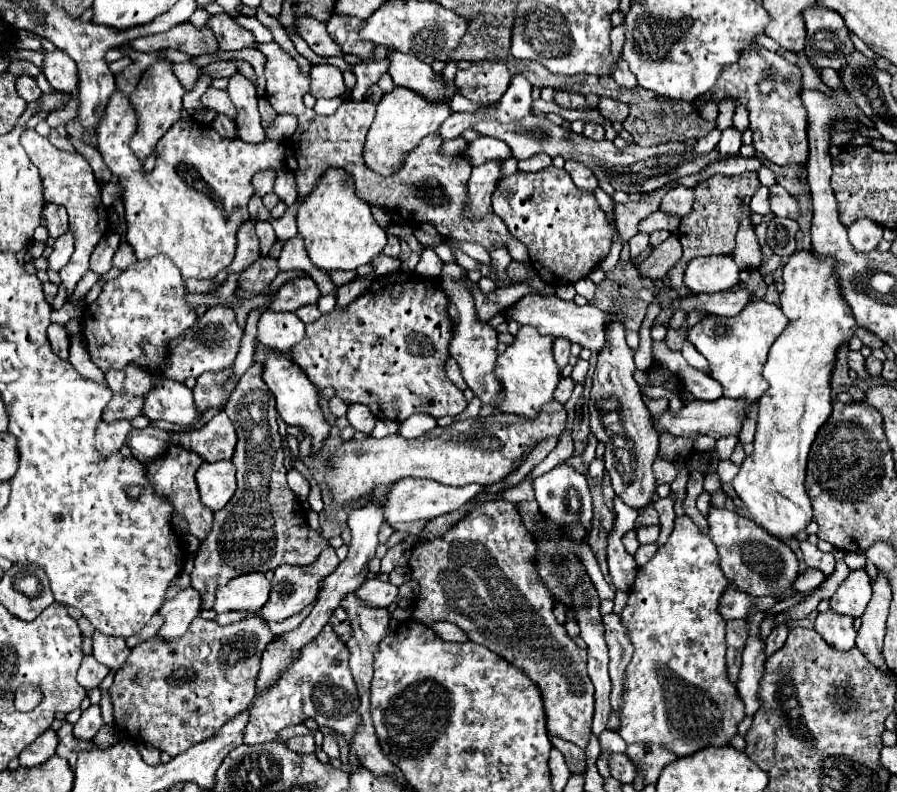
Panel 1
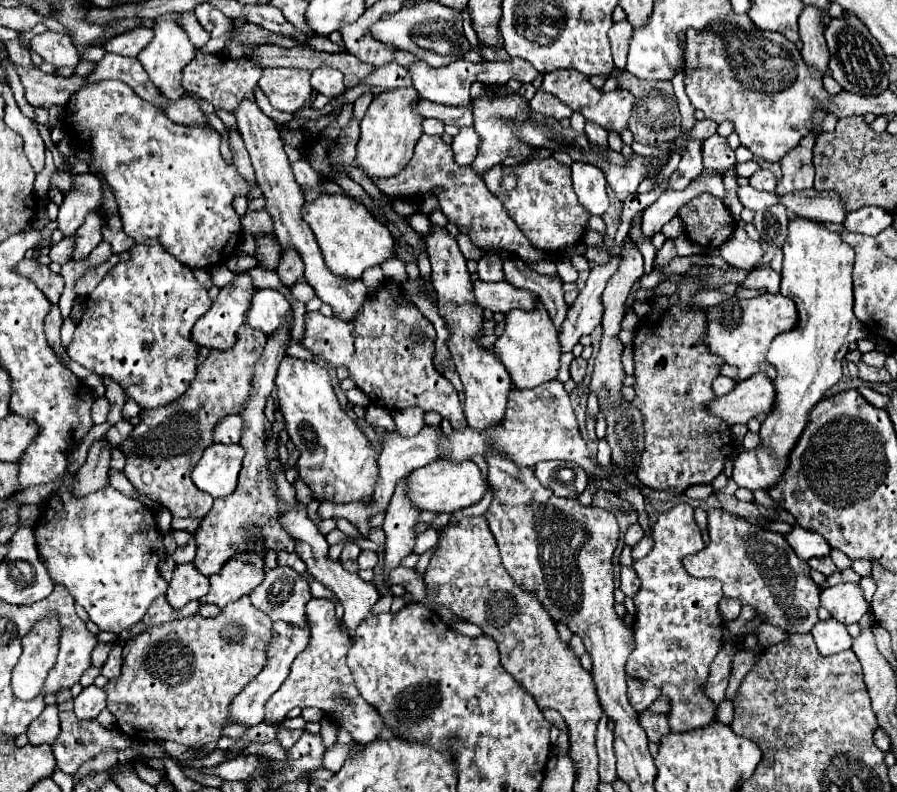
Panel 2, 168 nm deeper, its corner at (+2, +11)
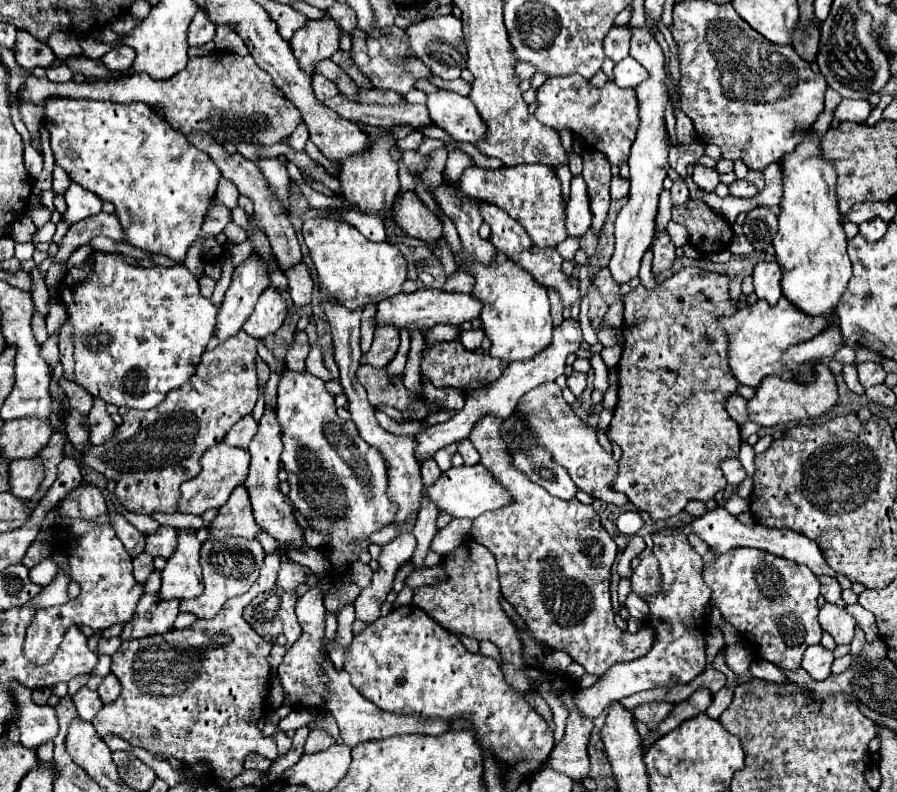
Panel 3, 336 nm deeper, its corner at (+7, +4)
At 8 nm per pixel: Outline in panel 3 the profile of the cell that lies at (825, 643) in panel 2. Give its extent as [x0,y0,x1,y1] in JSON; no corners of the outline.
[802,645,834,679]

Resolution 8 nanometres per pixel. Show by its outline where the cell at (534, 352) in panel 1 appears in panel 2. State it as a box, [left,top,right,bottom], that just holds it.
[493,302,561,388]

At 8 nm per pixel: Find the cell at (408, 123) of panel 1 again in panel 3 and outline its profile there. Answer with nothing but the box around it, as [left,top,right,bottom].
[340,133,400,213]

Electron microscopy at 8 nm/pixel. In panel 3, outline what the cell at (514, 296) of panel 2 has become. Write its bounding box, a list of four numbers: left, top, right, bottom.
[376,287,482,331]

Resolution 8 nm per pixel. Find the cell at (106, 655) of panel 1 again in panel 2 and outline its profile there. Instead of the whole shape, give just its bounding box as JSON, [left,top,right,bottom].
[101,644,123,680]

